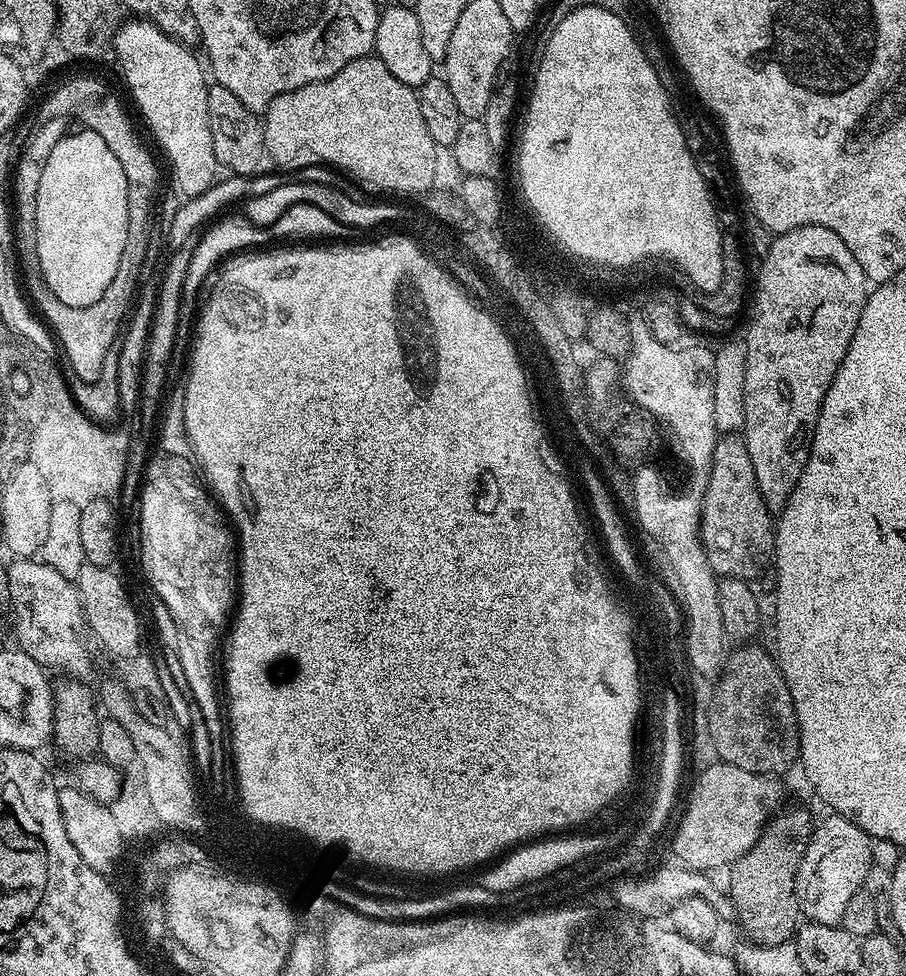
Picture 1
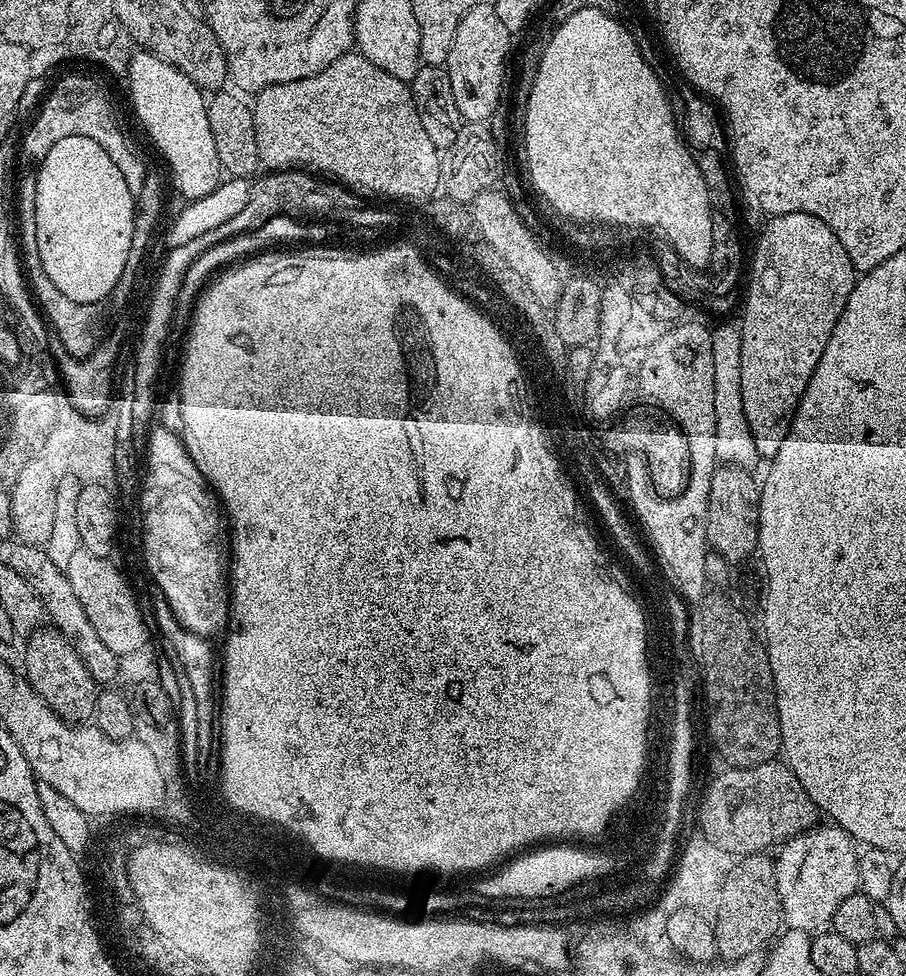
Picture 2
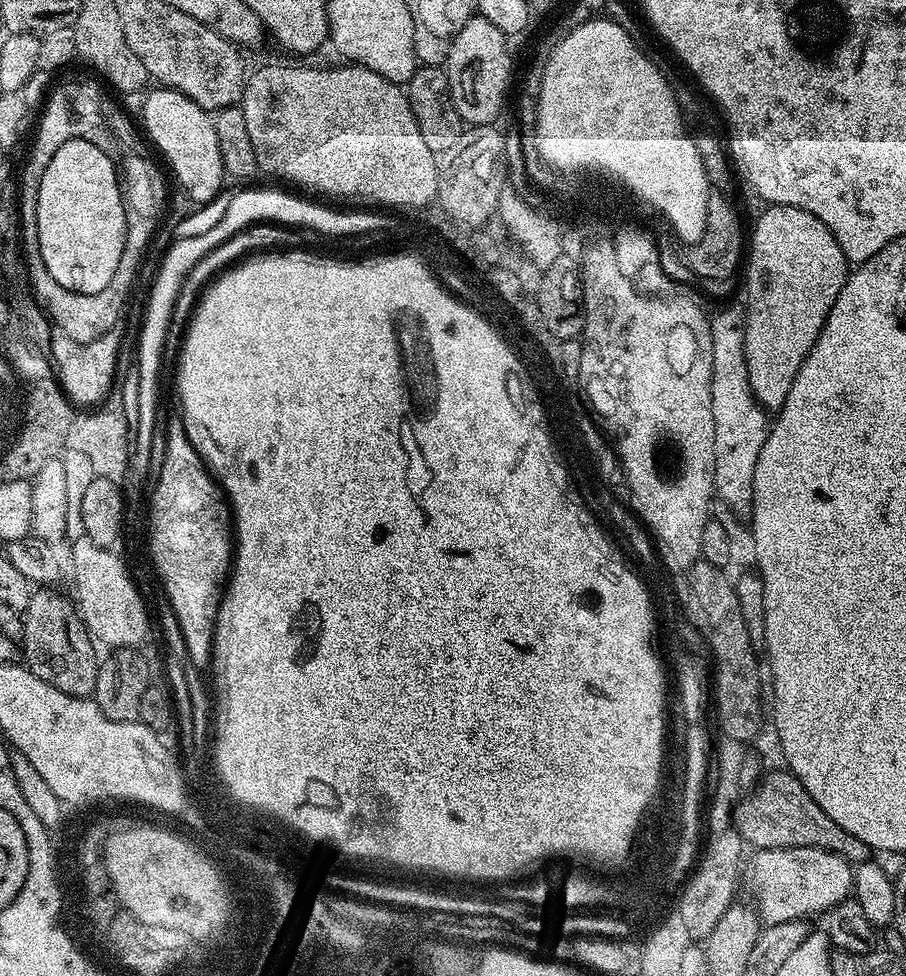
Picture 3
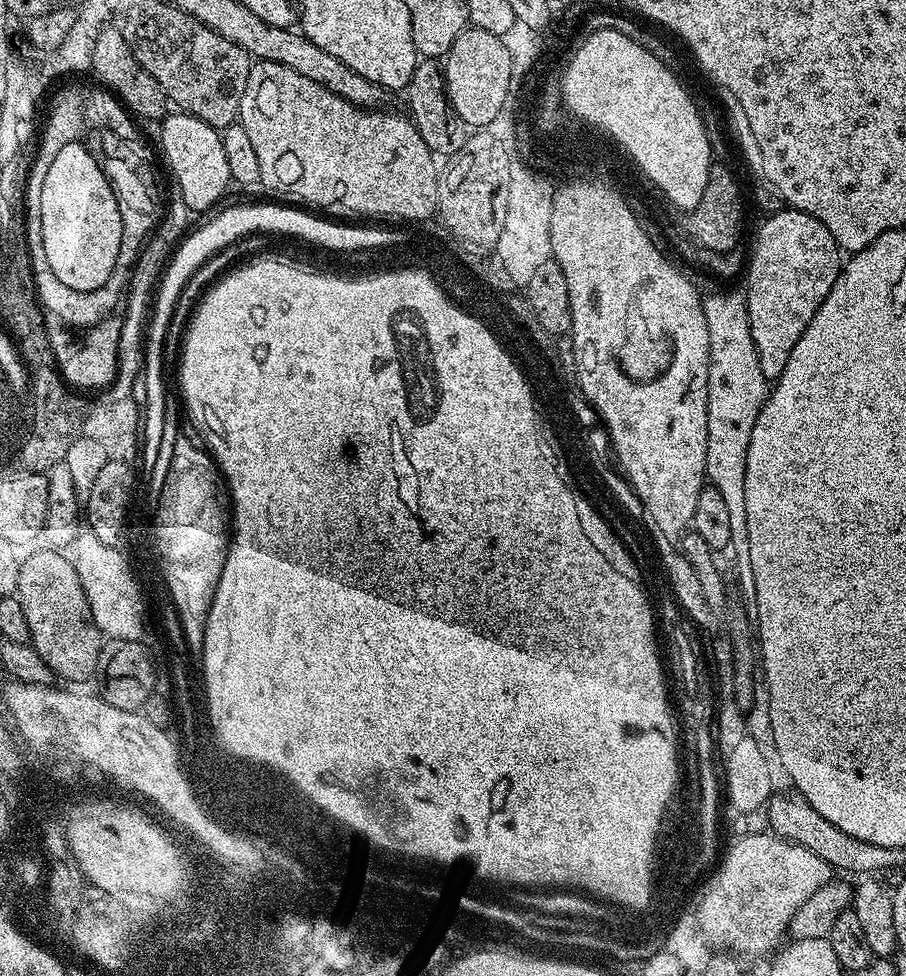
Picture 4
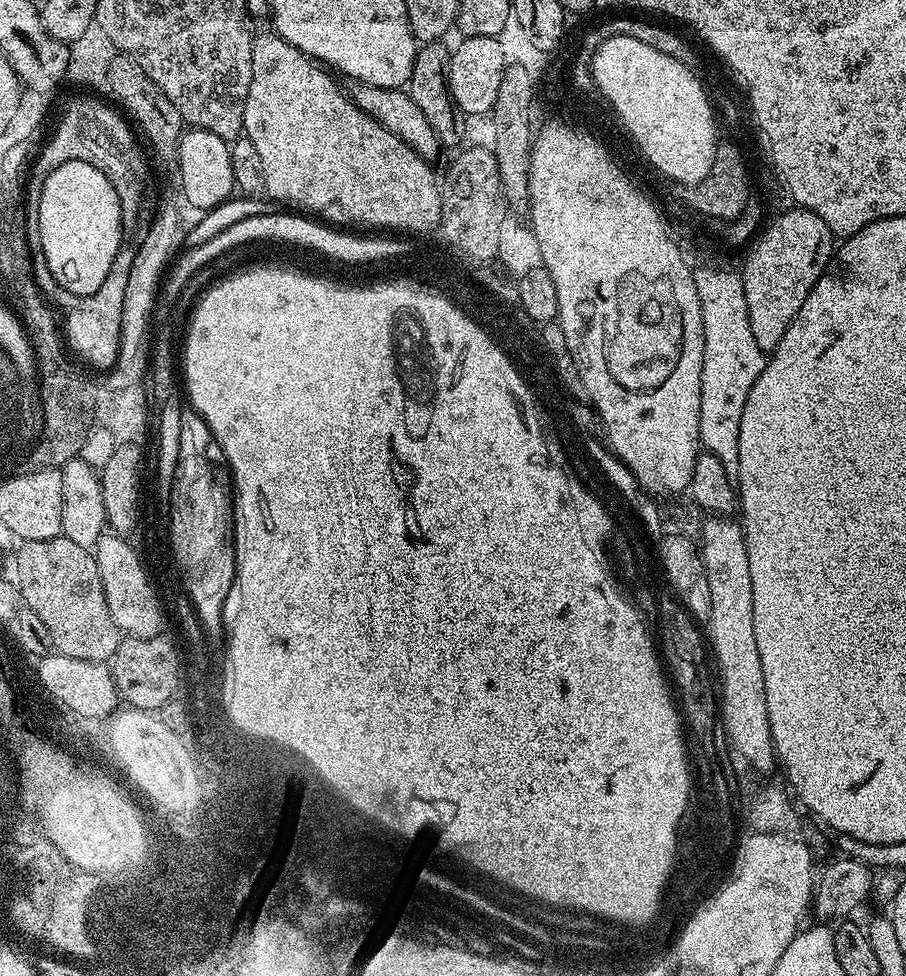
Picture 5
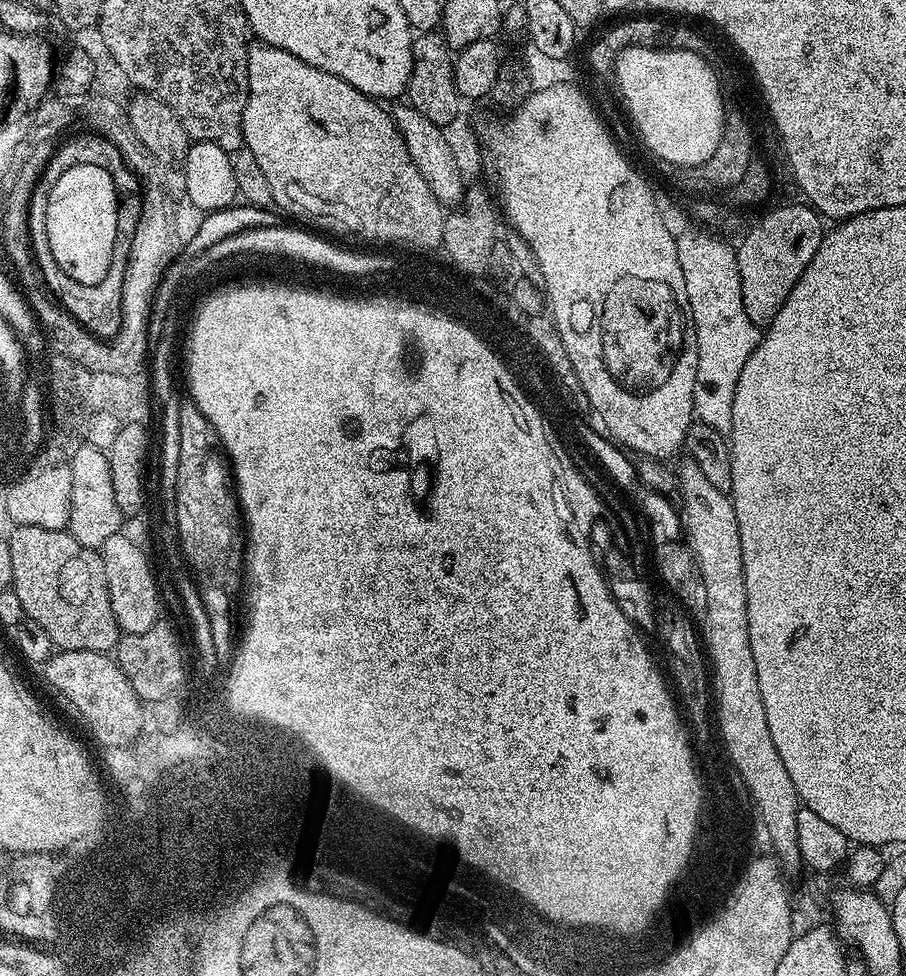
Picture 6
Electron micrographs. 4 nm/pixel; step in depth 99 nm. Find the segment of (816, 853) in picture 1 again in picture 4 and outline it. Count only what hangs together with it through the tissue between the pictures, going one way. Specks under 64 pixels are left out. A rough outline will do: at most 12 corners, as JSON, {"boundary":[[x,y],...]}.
{"boundary":[[763,831],[723,853],[696,912],[741,957],[771,953],[834,876]]}

